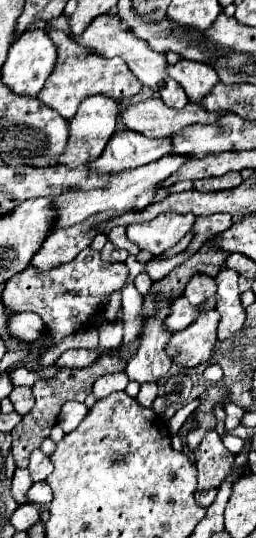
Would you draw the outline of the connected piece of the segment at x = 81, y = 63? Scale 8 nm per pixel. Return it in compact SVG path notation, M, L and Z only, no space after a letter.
M48 30L48 34L58 44L58 64L50 74L50 78L46 80L44 88L40 90L38 100L54 108L62 118L70 120L76 114L78 104L88 96L104 94L108 98L122 100L142 92L142 82L130 72L130 68L124 64L122 58L104 58L96 52L90 52L88 48L72 42L70 36L62 30Z

